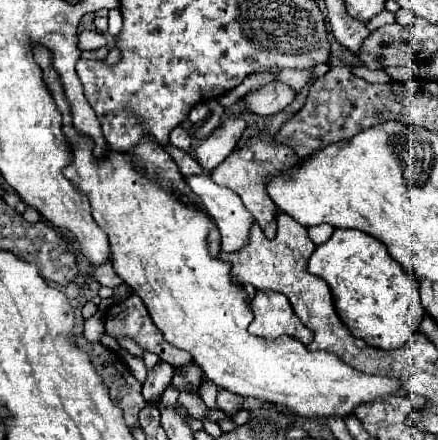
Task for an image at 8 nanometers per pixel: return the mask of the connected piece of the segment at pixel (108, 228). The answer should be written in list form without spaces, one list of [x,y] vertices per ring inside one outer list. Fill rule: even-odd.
[[[34,47],[34,57],[60,107],[62,131],[72,145],[74,161],[64,169],[64,175],[88,195],[92,217],[110,239],[114,271],[140,295],[166,341],[192,353],[206,379],[236,395],[284,405],[308,419],[344,419],[358,405],[402,393],[400,379],[362,373],[332,353],[310,351],[298,339],[280,337],[266,341],[250,335],[248,317],[252,317],[252,311],[242,285],[232,279],[232,265],[218,259],[218,229],[204,211],[184,201],[180,203],[174,191],[186,191],[186,187],[172,157],[158,143],[142,141],[130,153],[110,151],[106,159],[94,161],[94,141],[74,131],[70,107],[52,69],[48,49]],[[132,159],[138,159],[146,173],[138,173],[132,167]]]

